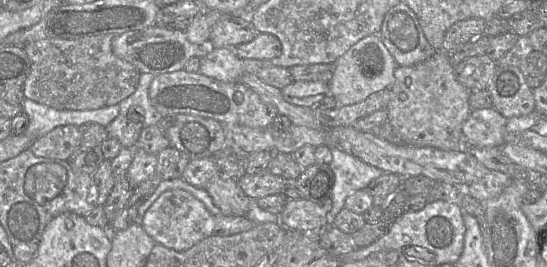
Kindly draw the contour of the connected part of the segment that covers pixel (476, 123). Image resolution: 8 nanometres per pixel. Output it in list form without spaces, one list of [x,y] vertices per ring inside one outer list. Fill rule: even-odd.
[[[494,108],[471,111],[462,127],[462,146],[501,147],[511,140],[506,122],[507,119]]]

